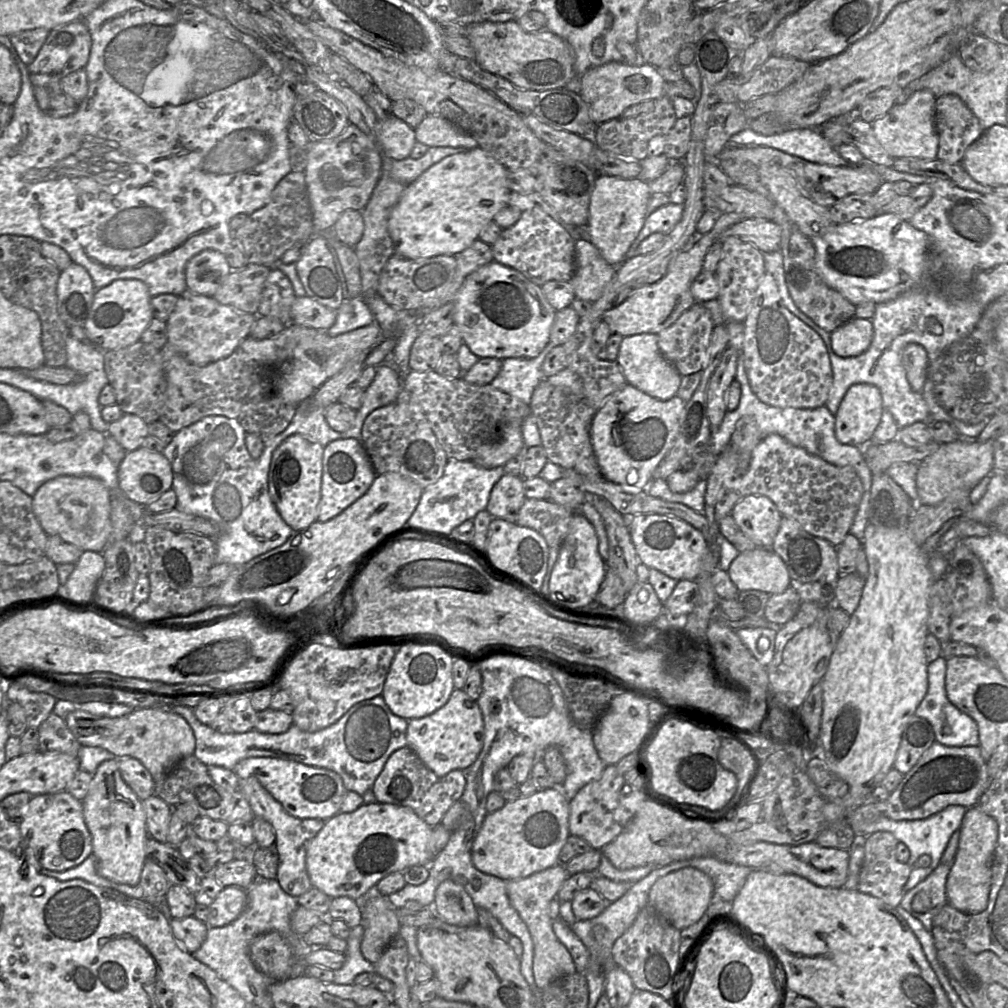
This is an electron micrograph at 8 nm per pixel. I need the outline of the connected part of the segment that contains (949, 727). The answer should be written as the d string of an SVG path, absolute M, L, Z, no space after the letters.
M940 656L928 664L928 690L916 709L915 715L926 719L935 733L936 740L946 746L973 747L979 745L979 731L977 723L966 713L959 710L947 697L945 688L947 664Z

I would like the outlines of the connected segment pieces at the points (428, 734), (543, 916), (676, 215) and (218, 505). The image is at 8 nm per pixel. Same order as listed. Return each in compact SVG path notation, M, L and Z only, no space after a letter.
M454 689L448 701L434 713L408 720L406 731L407 746L410 747L424 765L438 777L453 770L466 770L477 759L484 743L484 722L477 702L472 701L462 689Z
M559 862L526 878L506 881L506 892L510 903L528 927L533 941L533 976L535 986L539 991L556 979L577 972L571 954L555 935L553 920L549 916L549 904L557 897L563 882L569 876L564 864Z
M669 202L656 209L649 214L644 222L644 225L630 246L626 258L637 256L636 249L640 242L653 233L668 234L672 231L675 225L680 221L684 211L684 204L676 204Z
M386 364L377 366L371 385L365 390L362 406L356 411L353 426L346 432L336 432L325 420L324 408L314 405L309 398L297 406L289 426L274 437L258 459L253 459L245 444L246 432L240 423L225 416L206 416L174 433L162 454L171 465L172 490L177 496L176 508L187 514L205 517L220 526L221 534L214 539L216 563L239 566L282 546L293 534L277 512L268 492L268 473L272 454L292 435L301 435L323 447L337 439L361 441L364 421L374 410L394 403L403 388L402 377Z

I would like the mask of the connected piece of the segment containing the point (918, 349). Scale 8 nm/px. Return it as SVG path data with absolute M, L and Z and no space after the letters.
M908 343L902 350L901 359L910 386L914 391L922 392L930 363L927 351L918 343Z

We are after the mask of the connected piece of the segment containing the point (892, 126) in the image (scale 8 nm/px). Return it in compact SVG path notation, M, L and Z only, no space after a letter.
M930 90L915 91L906 102L893 105L889 111L872 122L877 140L891 157L937 158L939 137L934 123L936 99Z

